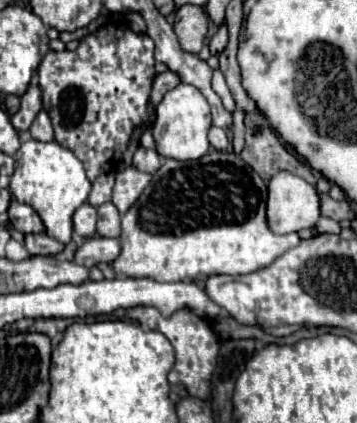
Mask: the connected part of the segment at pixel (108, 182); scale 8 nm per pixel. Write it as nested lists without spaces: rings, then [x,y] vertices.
[[[101,174],[95,182],[93,182],[93,190],[89,194],[89,204],[91,206],[101,206],[103,202],[111,200],[111,190],[115,184],[115,174]]]

